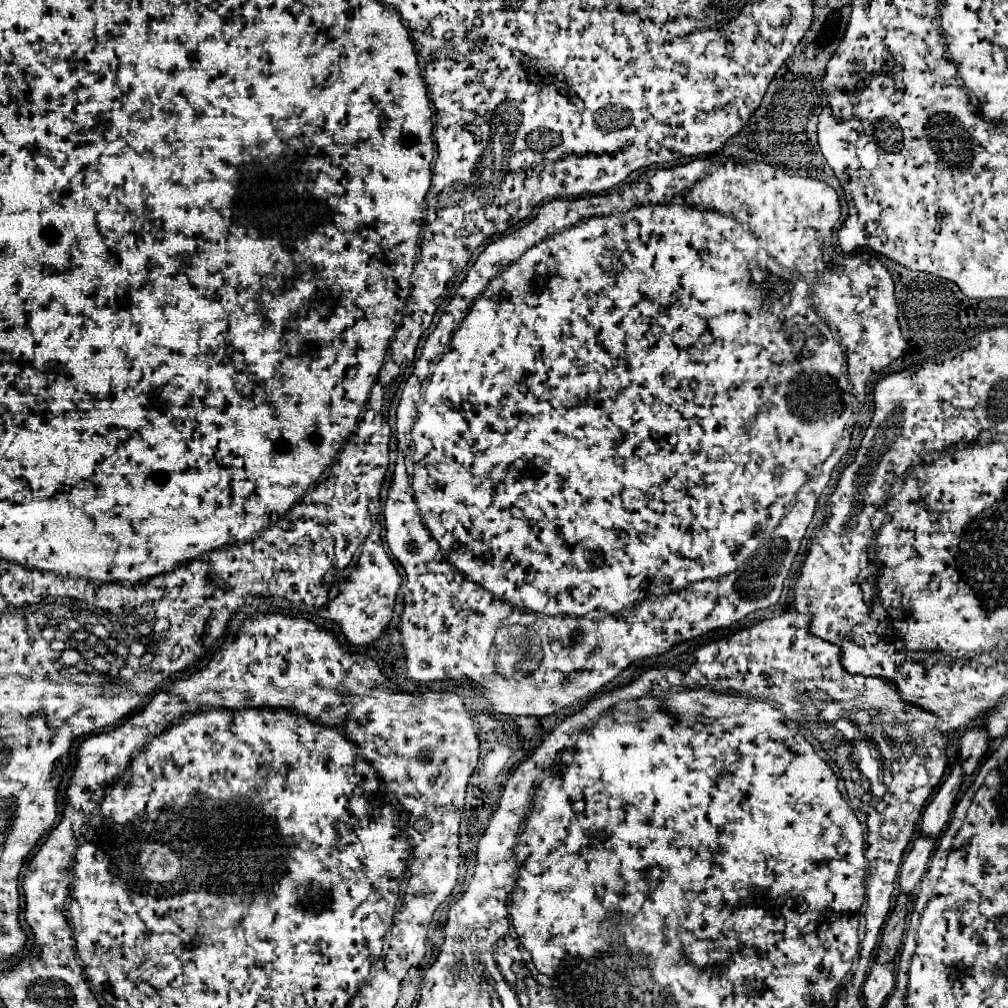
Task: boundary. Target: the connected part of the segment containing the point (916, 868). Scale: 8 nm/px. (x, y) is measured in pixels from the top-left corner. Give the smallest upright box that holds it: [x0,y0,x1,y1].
[898,836,936,894]

